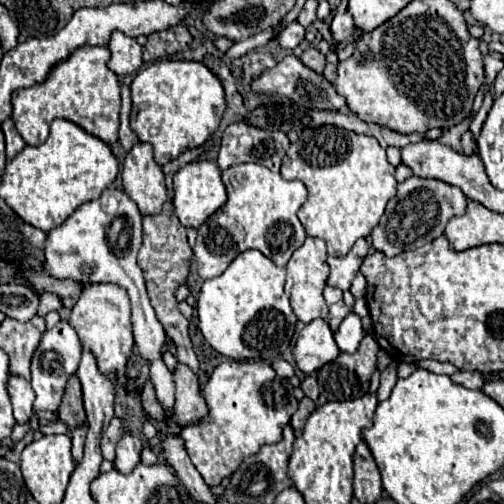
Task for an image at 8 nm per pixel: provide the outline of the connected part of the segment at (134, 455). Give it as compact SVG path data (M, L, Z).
M124 433L116 445L116 459L114 467L122 473L130 473L140 463L140 449L142 441L130 433Z

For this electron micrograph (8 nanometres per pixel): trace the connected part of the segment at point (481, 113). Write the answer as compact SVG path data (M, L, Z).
M486 95L486 97L484 97L484 105L482 105L482 107L479 109L469 127L469 130L474 135L474 137L479 135L492 104L493 97Z

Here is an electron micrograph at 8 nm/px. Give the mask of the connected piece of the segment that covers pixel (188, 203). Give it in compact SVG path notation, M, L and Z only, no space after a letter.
M200 161L200 163L188 163L184 169L180 169L174 175L174 207L176 217L184 227L198 229L216 209L220 209L226 201L226 189L220 179L220 169L216 163Z

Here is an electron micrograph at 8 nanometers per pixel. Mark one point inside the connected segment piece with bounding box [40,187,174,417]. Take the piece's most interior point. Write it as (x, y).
(99, 242)

